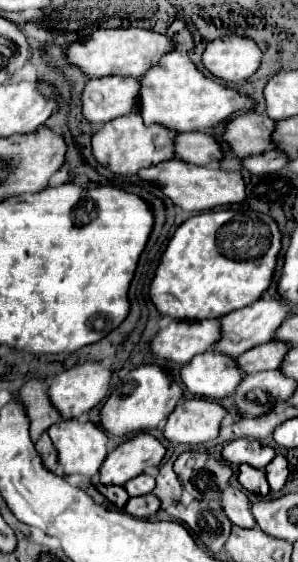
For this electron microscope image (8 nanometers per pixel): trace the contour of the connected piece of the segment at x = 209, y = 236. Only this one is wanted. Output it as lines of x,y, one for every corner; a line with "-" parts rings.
219,210
191,216
177,228
165,252
161,254
159,266
149,284
149,298
161,316
169,316
173,320
221,318
227,312
245,308
247,304
253,304
261,298
263,290
271,284
279,250
281,234
273,218
267,214
245,210

